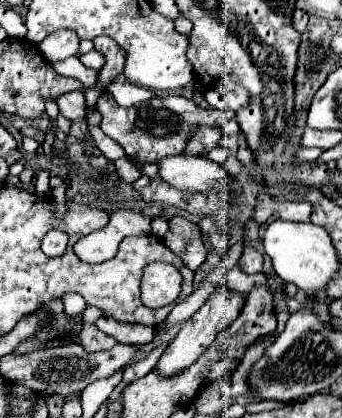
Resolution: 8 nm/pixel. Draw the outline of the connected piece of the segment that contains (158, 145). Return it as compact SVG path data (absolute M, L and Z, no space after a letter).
M103 92L97 100L97 108L103 116L101 130L113 138L129 158L135 158L139 162L155 162L163 156L181 154L185 150L187 140L191 138L191 132L195 132L195 124L215 124L223 126L227 122L225 114L219 110L205 110L197 106L193 100L187 100L183 96L155 96L149 102L123 108L115 102L111 92Z

